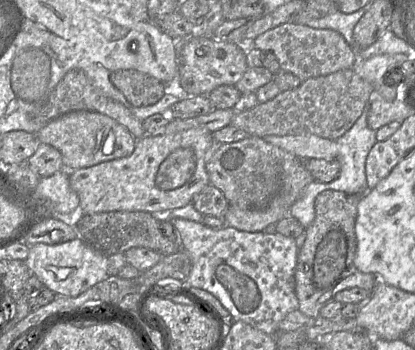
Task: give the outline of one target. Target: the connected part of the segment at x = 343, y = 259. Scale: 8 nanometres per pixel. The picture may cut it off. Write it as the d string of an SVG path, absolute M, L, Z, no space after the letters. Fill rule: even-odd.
M327 190L315 199L316 217L306 228L305 240L299 247L295 270L298 310L309 317L320 316L320 309L334 300L338 292L354 287L372 292L378 282L377 276L361 272L354 265L357 249L355 223L362 196L363 194Z

